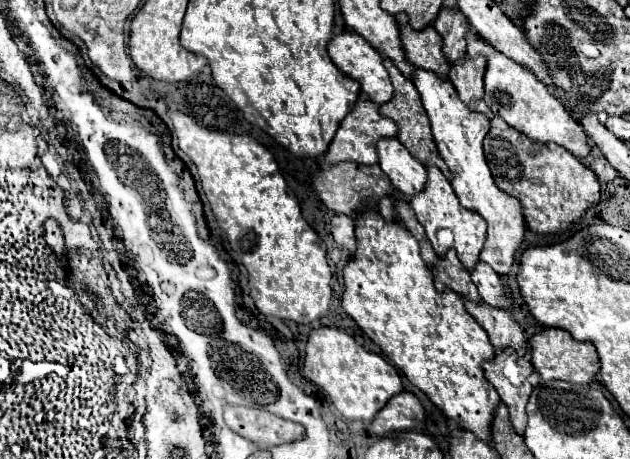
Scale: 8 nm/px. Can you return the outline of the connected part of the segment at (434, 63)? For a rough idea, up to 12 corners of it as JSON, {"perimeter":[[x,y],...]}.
{"perimeter":[[399,21],[399,39],[411,65],[447,77],[449,63],[433,25],[415,31]]}

